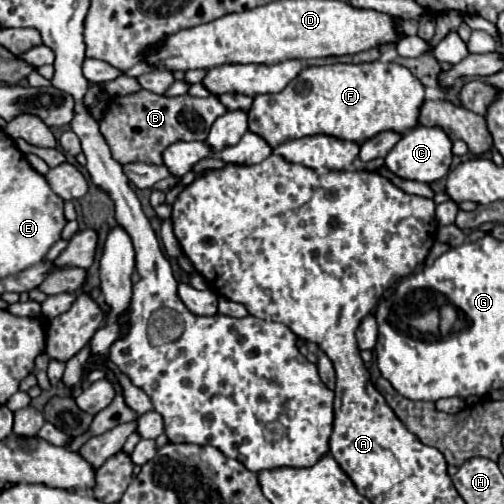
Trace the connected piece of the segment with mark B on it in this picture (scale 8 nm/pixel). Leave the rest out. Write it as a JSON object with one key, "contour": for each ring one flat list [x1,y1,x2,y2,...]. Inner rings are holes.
{"contour":[[140,90,136,94,112,98,102,114,100,130,112,150,112,158,118,160,120,164,138,160,160,166,160,156,166,150,166,146,178,140,186,140,186,142,204,140,214,120,224,112,226,108,222,106,222,102,218,102,216,96,192,98,184,94,176,98,166,98,150,90]]}

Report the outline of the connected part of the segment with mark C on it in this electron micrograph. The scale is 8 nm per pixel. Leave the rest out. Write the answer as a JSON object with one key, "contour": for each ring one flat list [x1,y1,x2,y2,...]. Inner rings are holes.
{"contour":[[416,126,402,134,398,144,390,150,386,156,386,166,394,176,406,178,406,180,416,180,430,184,434,180,440,180,448,174,448,168,452,164,452,142,446,136,444,130,440,128,426,128,426,126]]}

